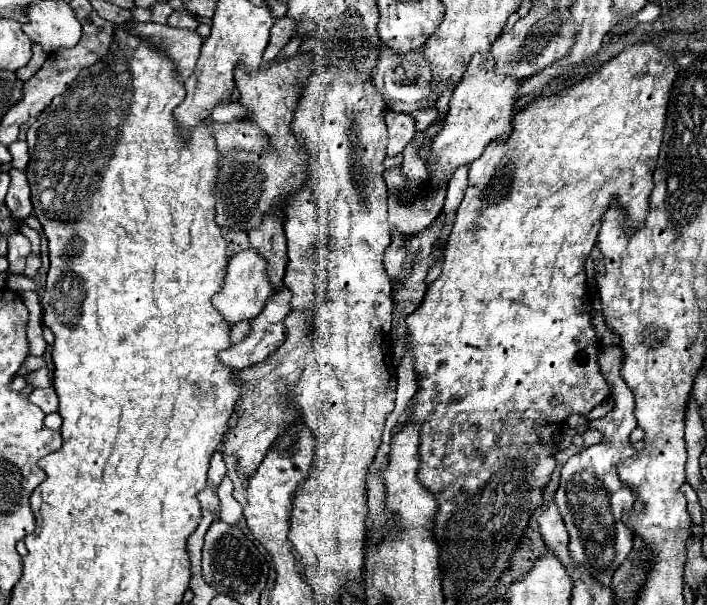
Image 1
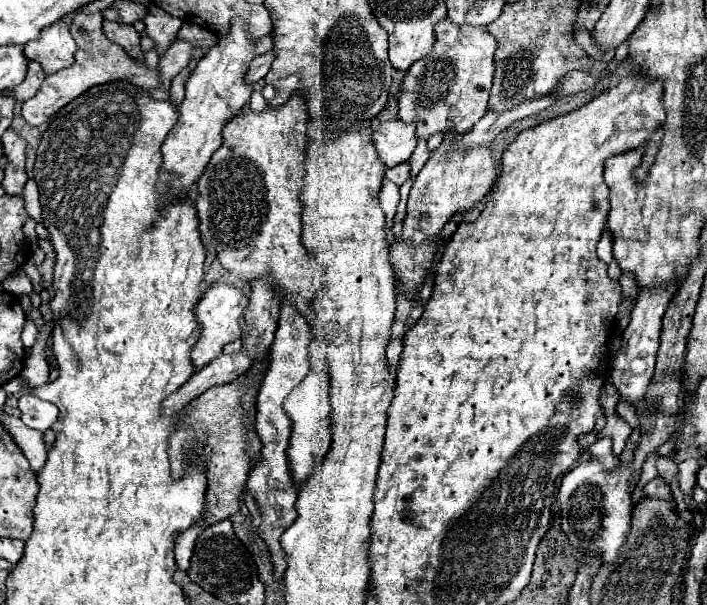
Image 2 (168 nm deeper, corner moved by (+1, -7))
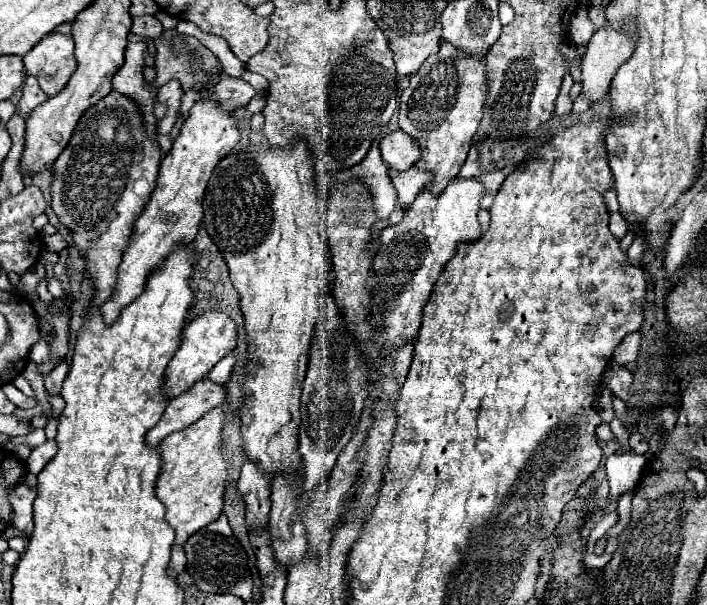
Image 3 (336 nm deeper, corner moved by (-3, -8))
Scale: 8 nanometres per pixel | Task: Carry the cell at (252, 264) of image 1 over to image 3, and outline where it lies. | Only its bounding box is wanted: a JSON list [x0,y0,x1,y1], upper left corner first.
[166,310,236,398]

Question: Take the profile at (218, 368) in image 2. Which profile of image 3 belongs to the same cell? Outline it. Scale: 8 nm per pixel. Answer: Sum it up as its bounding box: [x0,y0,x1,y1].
[146,378,224,446]

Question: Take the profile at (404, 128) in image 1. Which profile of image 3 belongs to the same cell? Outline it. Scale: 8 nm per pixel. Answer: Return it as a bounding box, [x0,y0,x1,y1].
[380,130,420,170]

